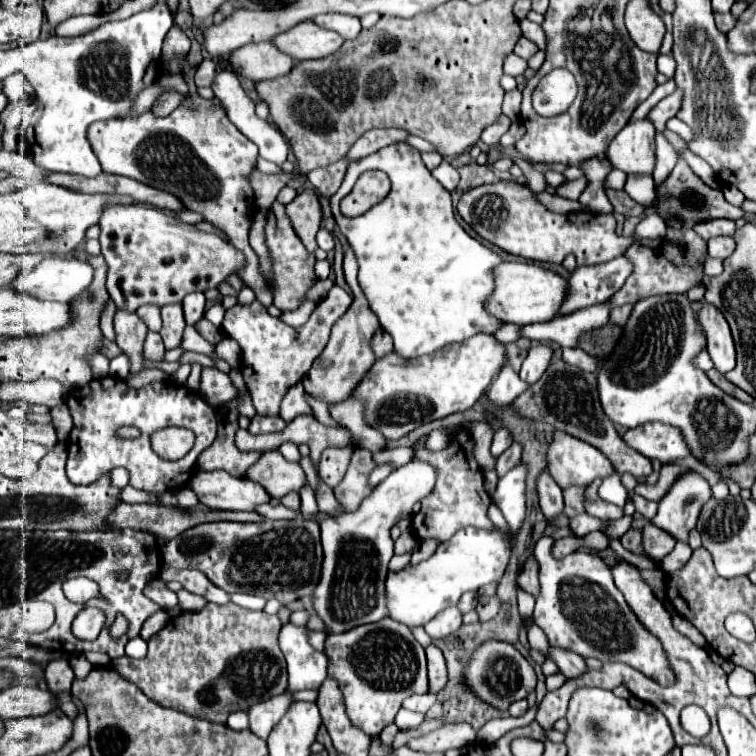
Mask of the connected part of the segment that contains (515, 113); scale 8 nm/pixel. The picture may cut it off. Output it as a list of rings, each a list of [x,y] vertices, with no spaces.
[[[512,90],[512,92],[506,92],[504,96],[504,106],[502,106],[502,112],[514,122],[520,118],[520,100],[522,100],[522,94],[520,90]]]

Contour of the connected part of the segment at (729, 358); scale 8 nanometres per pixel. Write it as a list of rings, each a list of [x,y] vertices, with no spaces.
[[[704,304],[704,308],[698,314],[698,322],[706,336],[706,350],[714,362],[714,368],[720,374],[730,372],[736,366],[736,348],[726,318],[716,306]]]

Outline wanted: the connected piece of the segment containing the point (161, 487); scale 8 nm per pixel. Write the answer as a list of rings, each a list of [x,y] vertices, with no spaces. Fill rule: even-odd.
[[[100,378],[92,380],[80,390],[72,390],[66,398],[66,404],[74,418],[74,428],[70,432],[66,450],[68,464],[66,474],[72,484],[90,484],[100,478],[104,472],[124,466],[130,470],[130,486],[146,492],[166,492],[170,484],[186,484],[194,472],[196,458],[206,450],[216,438],[216,412],[212,406],[200,398],[198,392],[180,386],[176,382],[154,382],[144,388],[130,388],[124,380],[118,378]],[[134,426],[140,430],[138,438],[118,436],[118,428]],[[168,426],[182,426],[194,432],[196,440],[192,450],[178,462],[158,458],[150,446],[150,436]]]

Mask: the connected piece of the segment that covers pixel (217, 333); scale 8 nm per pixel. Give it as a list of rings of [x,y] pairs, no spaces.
[[[200,318],[200,322],[196,322],[196,330],[198,330],[198,334],[200,334],[206,342],[210,342],[212,346],[216,346],[216,344],[224,338],[224,332],[222,332],[218,326],[210,324],[206,318]]]

